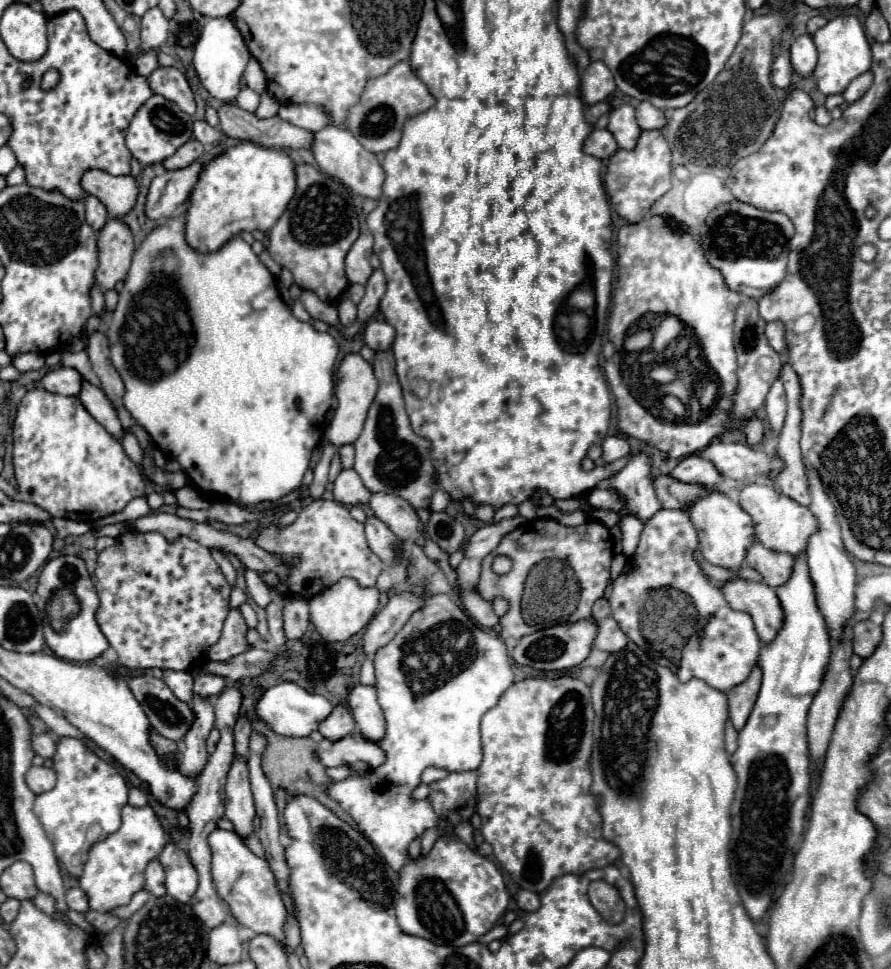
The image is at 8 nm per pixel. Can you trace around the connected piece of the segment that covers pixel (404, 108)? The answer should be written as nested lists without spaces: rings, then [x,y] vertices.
[[[400,61],[388,73],[384,73],[376,79],[370,79],[366,83],[360,103],[350,109],[348,129],[368,151],[372,151],[372,153],[390,151],[390,149],[398,147],[404,123],[410,117],[430,109],[434,103],[436,103],[436,99],[432,97],[432,93],[428,93],[428,87],[412,73],[410,63]]]

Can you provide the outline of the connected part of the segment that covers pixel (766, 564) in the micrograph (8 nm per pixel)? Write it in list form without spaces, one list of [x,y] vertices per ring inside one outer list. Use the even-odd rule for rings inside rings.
[[[756,541],[748,549],[746,563],[762,575],[764,583],[768,583],[770,587],[776,589],[776,587],[784,585],[788,581],[788,577],[792,575],[794,557],[786,555],[786,553],[774,553]]]

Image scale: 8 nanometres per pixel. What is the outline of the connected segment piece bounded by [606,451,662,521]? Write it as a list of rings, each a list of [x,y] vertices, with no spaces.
[[[644,451],[632,453],[626,467],[620,469],[606,487],[618,489],[628,499],[628,509],[642,521],[648,521],[662,505],[652,485],[652,457]]]

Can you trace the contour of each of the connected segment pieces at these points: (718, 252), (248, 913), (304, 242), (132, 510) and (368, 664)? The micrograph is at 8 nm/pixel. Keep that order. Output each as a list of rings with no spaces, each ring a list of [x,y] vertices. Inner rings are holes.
[[[732,201],[718,205],[706,221],[708,233],[702,241],[704,253],[712,267],[720,269],[726,285],[746,297],[760,299],[786,277],[788,241],[794,235],[794,225],[784,213],[770,213],[752,205]]]
[[[214,829],[208,837],[208,845],[212,849],[212,879],[216,885],[218,895],[228,905],[230,915],[240,927],[252,929],[256,935],[266,933],[276,937],[280,943],[286,943],[284,935],[284,921],[286,921],[286,907],[276,887],[276,877],[268,867],[264,857],[256,857],[234,831]]]
[[[296,165],[296,195],[288,203],[284,215],[268,231],[270,257],[292,271],[294,283],[314,291],[322,301],[334,303],[348,287],[344,273],[344,257],[358,239],[358,215],[350,191],[312,165]]]
[[[138,497],[138,499],[132,499],[120,513],[116,515],[110,515],[102,521],[98,521],[98,525],[106,525],[106,523],[116,523],[120,519],[136,519],[136,517],[142,517],[142,515],[148,515],[150,513],[150,507],[146,503],[146,497]]]
[[[368,657],[362,665],[362,673],[360,673],[360,683],[362,685],[374,685],[374,661]]]

